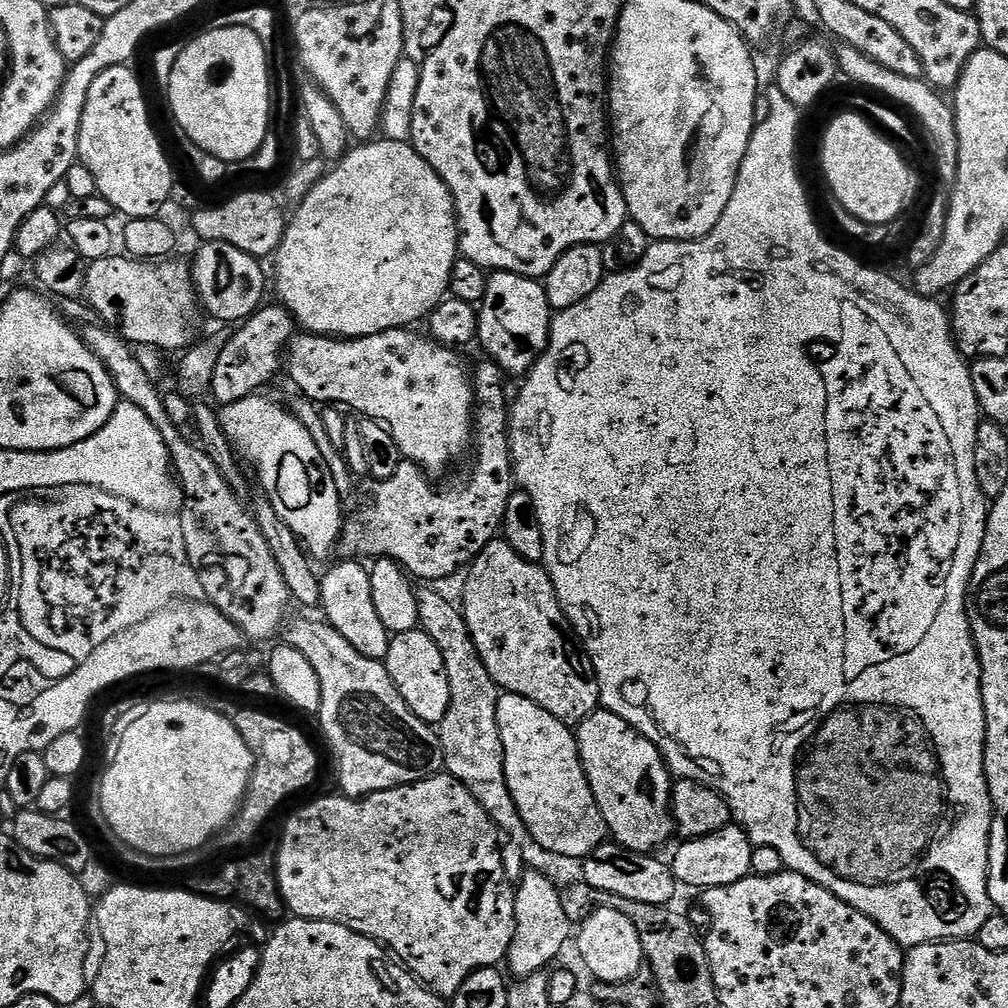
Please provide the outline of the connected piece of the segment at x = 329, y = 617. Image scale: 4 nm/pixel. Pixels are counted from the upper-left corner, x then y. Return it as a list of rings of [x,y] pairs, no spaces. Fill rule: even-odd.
[[[352,558],[345,559],[345,564],[336,564],[328,573],[323,573],[320,582],[319,607],[324,608],[323,619],[332,625],[354,650],[358,650],[371,660],[387,661],[390,634],[386,626],[382,626],[382,618],[378,618],[378,610],[374,610],[374,594],[370,590],[370,571],[363,568]]]

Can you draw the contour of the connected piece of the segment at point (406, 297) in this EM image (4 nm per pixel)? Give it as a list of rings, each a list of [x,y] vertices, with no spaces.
[[[383,138],[373,139],[371,142],[361,143],[359,146],[353,147],[344,153],[344,156],[338,161],[338,163],[320,180],[319,184],[316,184],[308,194],[306,194],[303,201],[300,204],[295,205],[293,214],[291,213],[290,219],[287,221],[284,237],[280,243],[280,249],[274,253],[274,261],[276,260],[276,292],[280,295],[278,298],[279,303],[283,305],[288,311],[291,312],[295,323],[299,325],[305,333],[315,334],[318,336],[331,336],[333,338],[343,338],[346,340],[357,340],[363,336],[373,336],[374,334],[382,334],[386,330],[391,328],[408,328],[409,326],[416,326],[416,323],[423,321],[432,311],[435,310],[437,304],[441,300],[445,299],[449,295],[450,289],[448,283],[450,282],[450,274],[454,270],[454,262],[458,258],[458,245],[460,242],[460,233],[458,231],[458,225],[456,223],[456,203],[452,201],[452,195],[450,190],[446,186],[446,182],[433,170],[430,165],[425,162],[422,157],[417,154],[415,148],[408,142],[394,142],[393,140],[385,140]]]

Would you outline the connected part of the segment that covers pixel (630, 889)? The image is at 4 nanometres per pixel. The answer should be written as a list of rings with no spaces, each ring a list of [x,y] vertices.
[[[615,842],[599,844],[589,856],[583,859],[583,881],[588,883],[597,893],[609,892],[617,896],[621,902],[633,900],[639,904],[671,905],[676,896],[678,881],[671,867],[664,864],[656,854],[635,852]]]

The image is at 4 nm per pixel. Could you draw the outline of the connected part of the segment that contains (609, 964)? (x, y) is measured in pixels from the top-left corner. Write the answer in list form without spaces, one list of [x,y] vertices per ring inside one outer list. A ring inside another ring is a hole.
[[[600,908],[589,911],[580,924],[580,933],[575,933],[574,944],[580,951],[580,960],[588,967],[593,981],[601,984],[626,984],[637,979],[646,961],[638,930],[627,911],[616,908]]]

